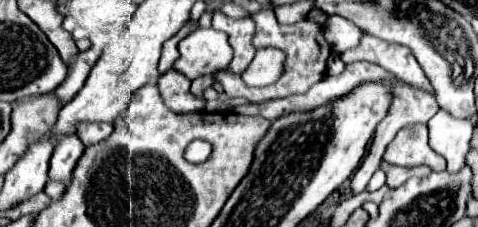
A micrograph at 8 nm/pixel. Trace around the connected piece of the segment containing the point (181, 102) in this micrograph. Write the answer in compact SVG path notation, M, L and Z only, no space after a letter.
M167 70L157 80L161 98L163 98L165 106L169 106L169 110L173 110L173 112L197 112L197 110L205 108L205 102L201 98L195 98L189 92L189 86L191 86L191 82L177 70Z

